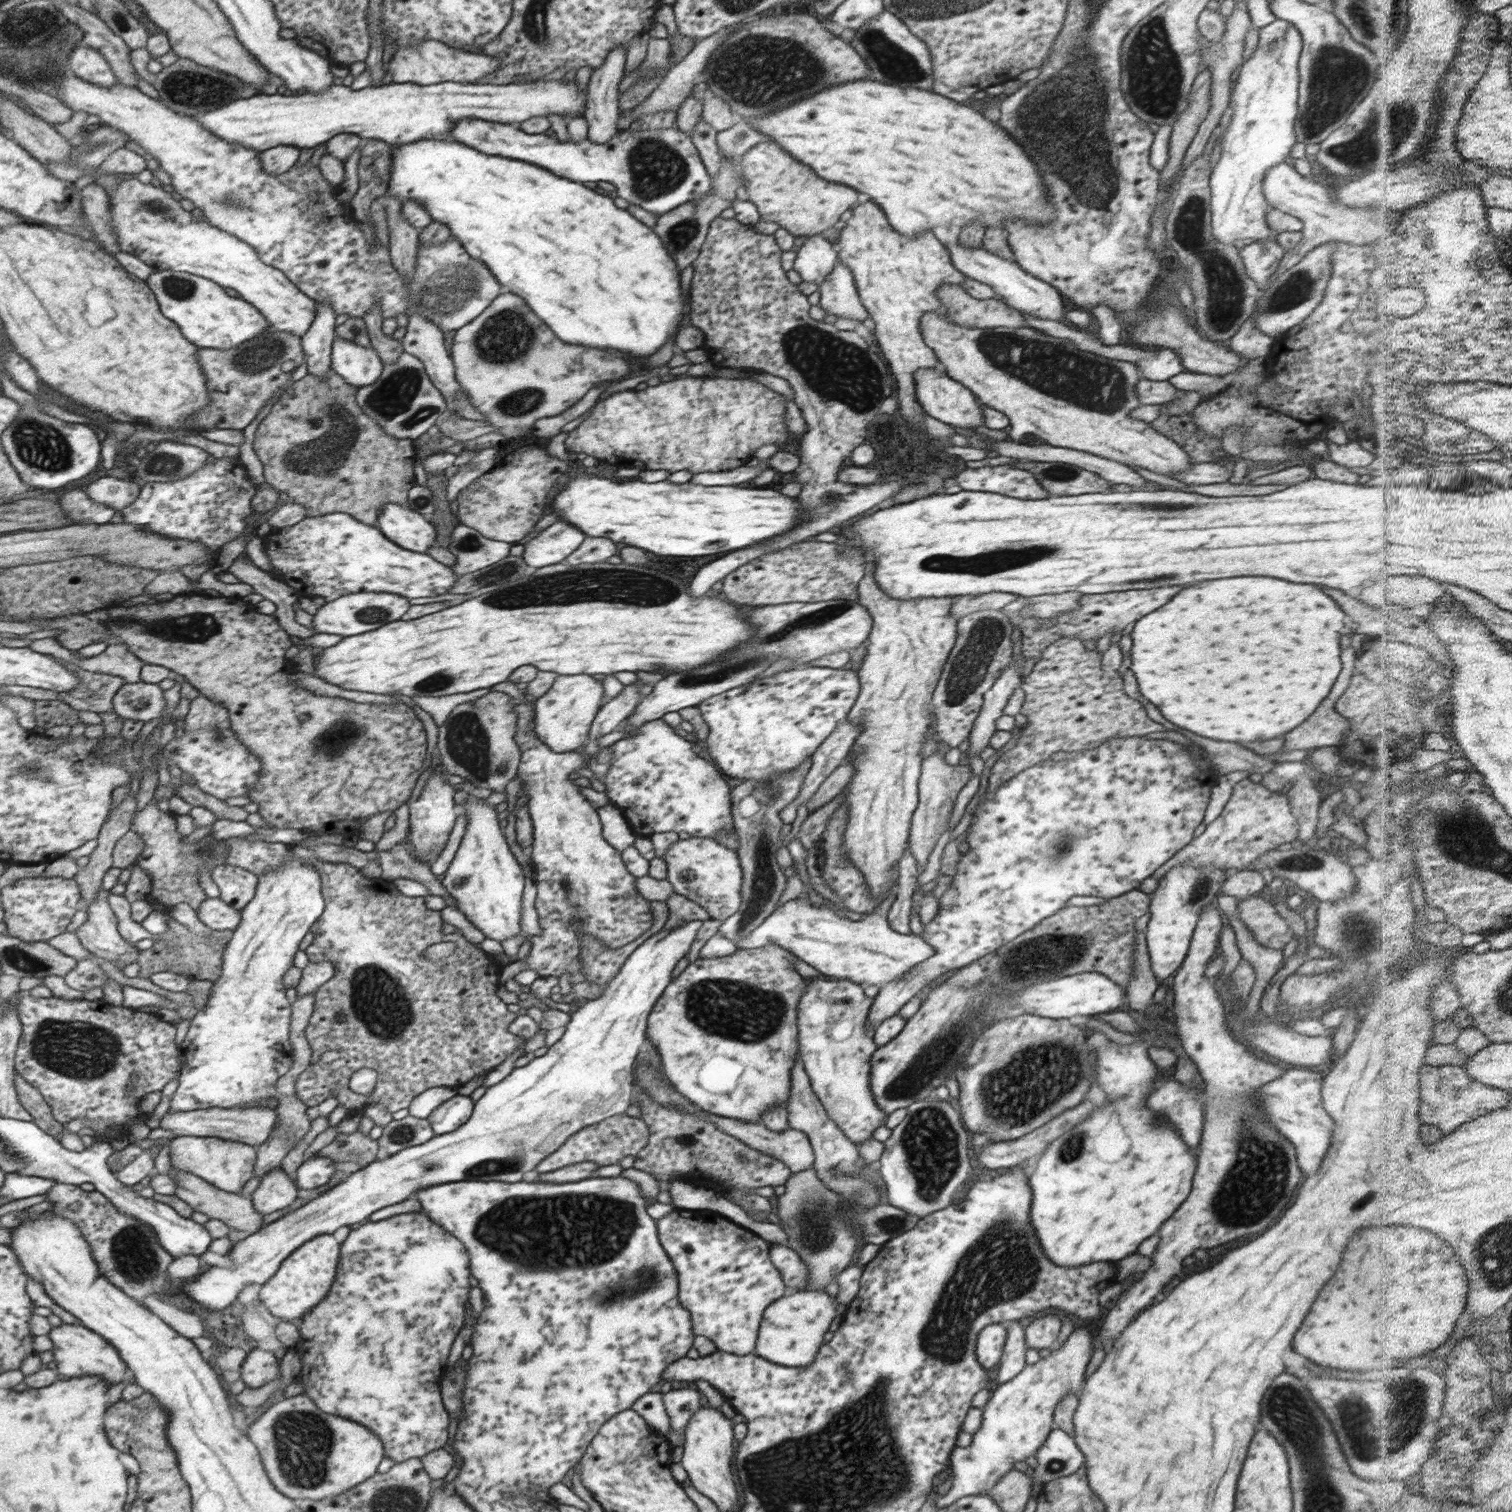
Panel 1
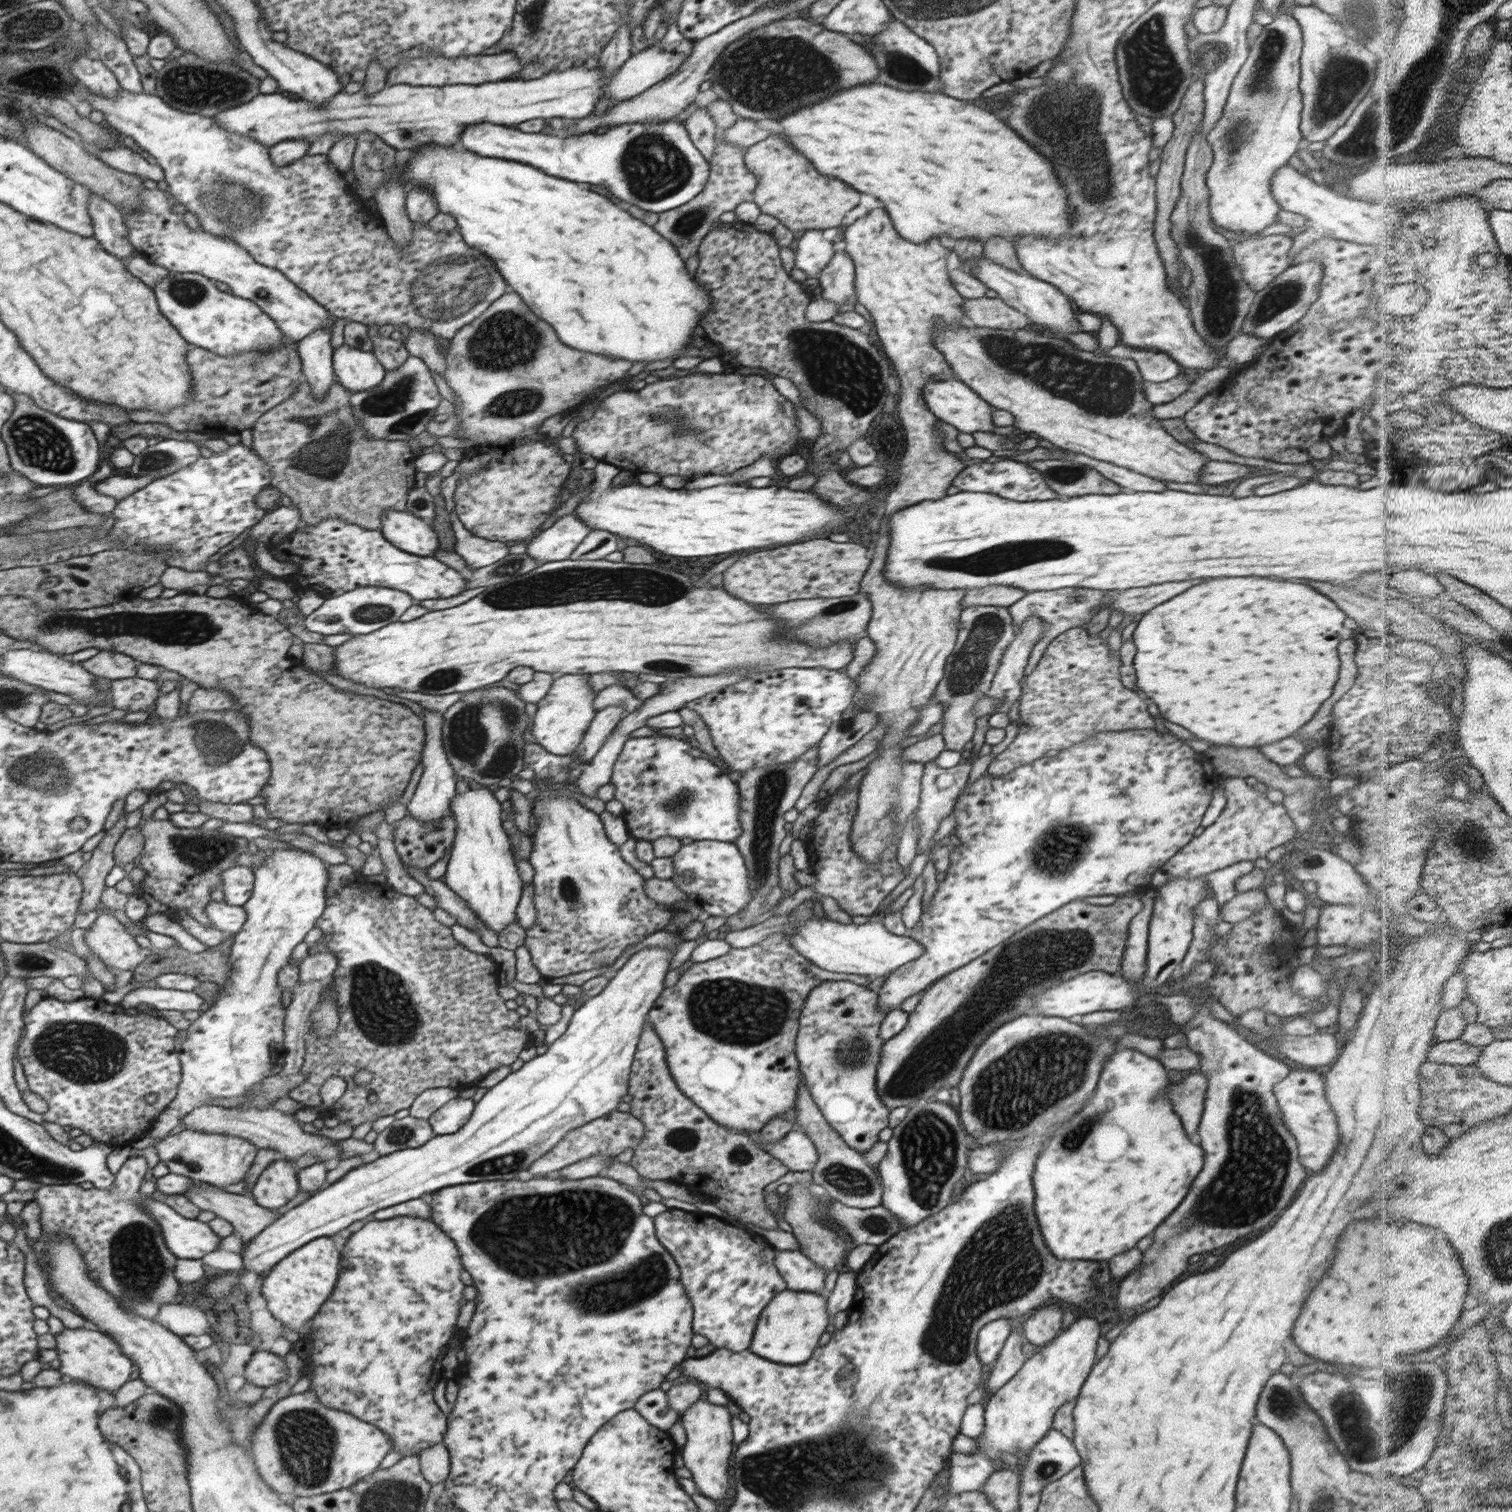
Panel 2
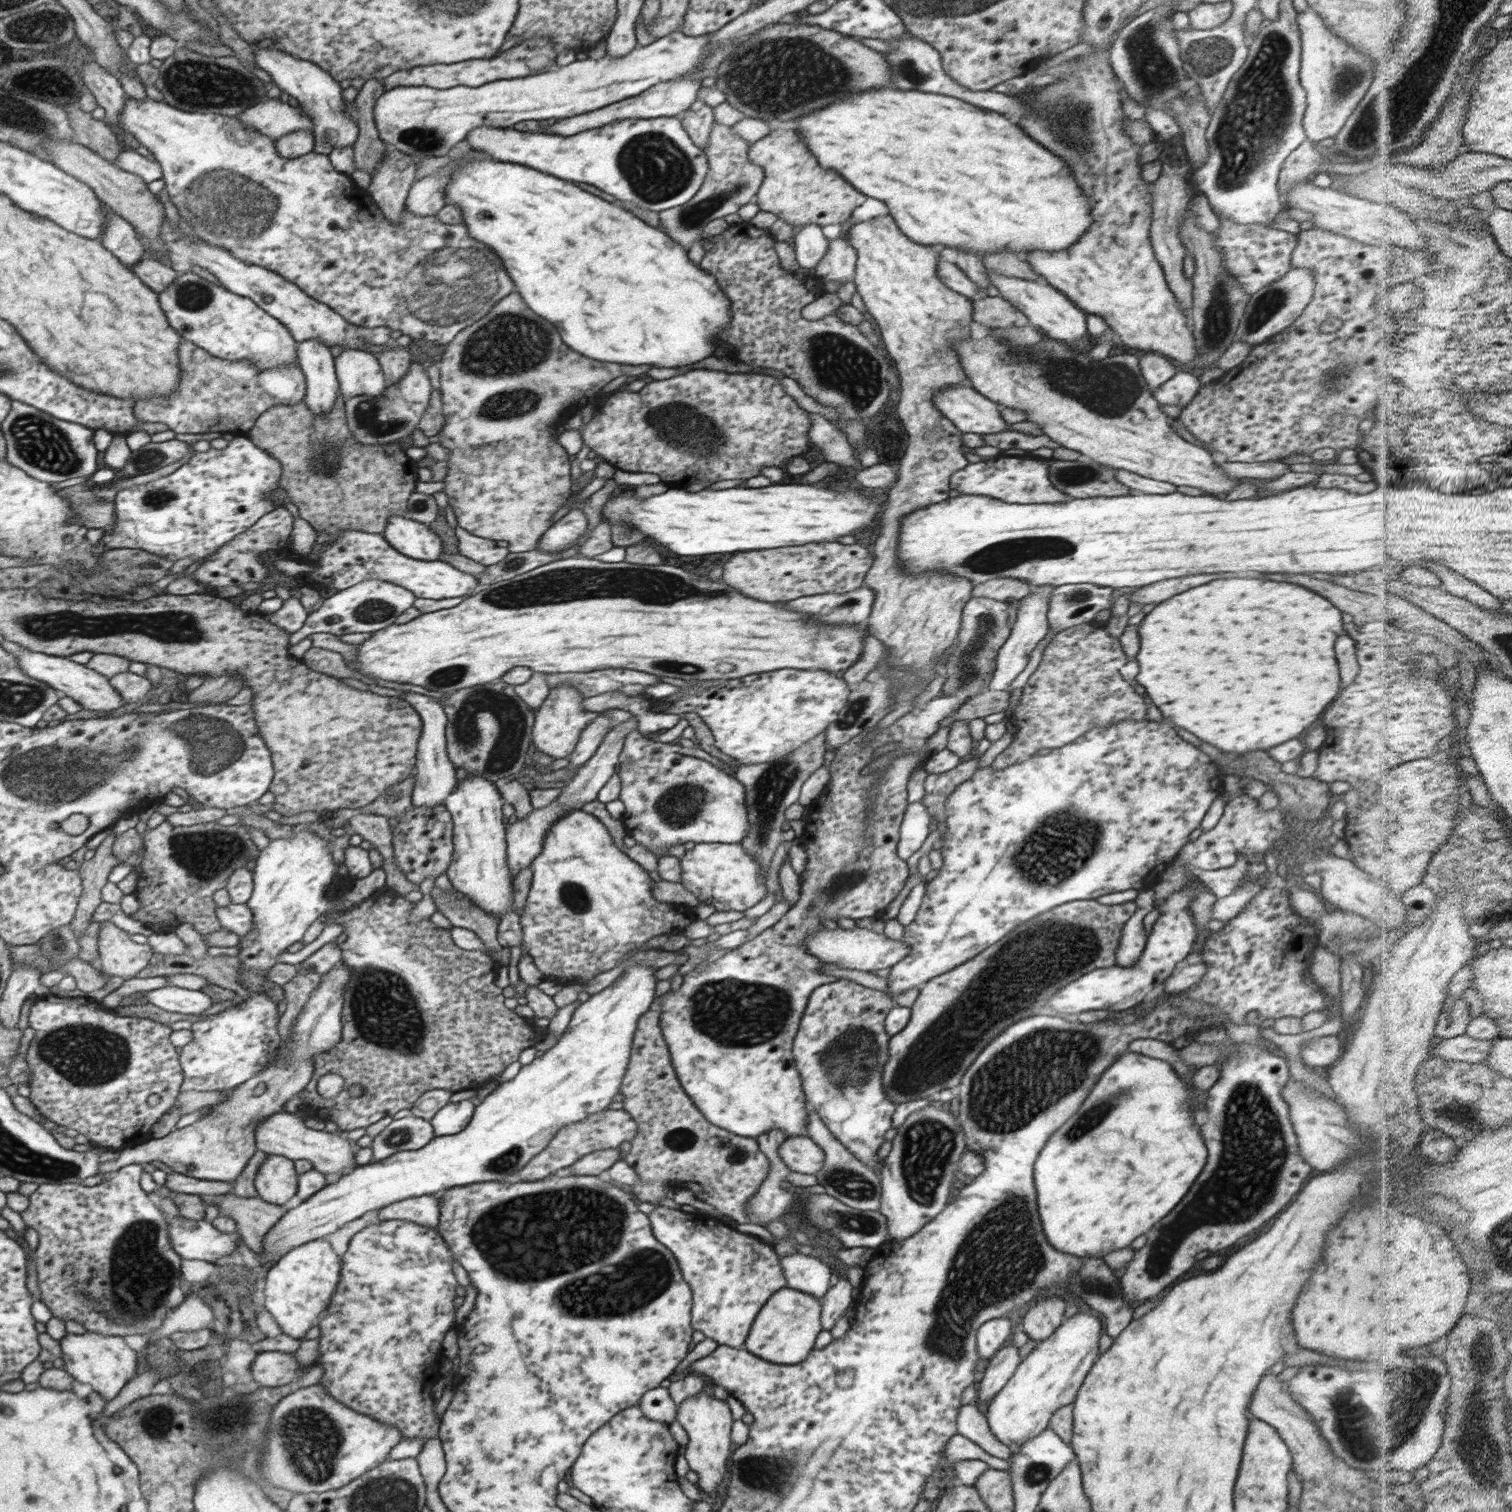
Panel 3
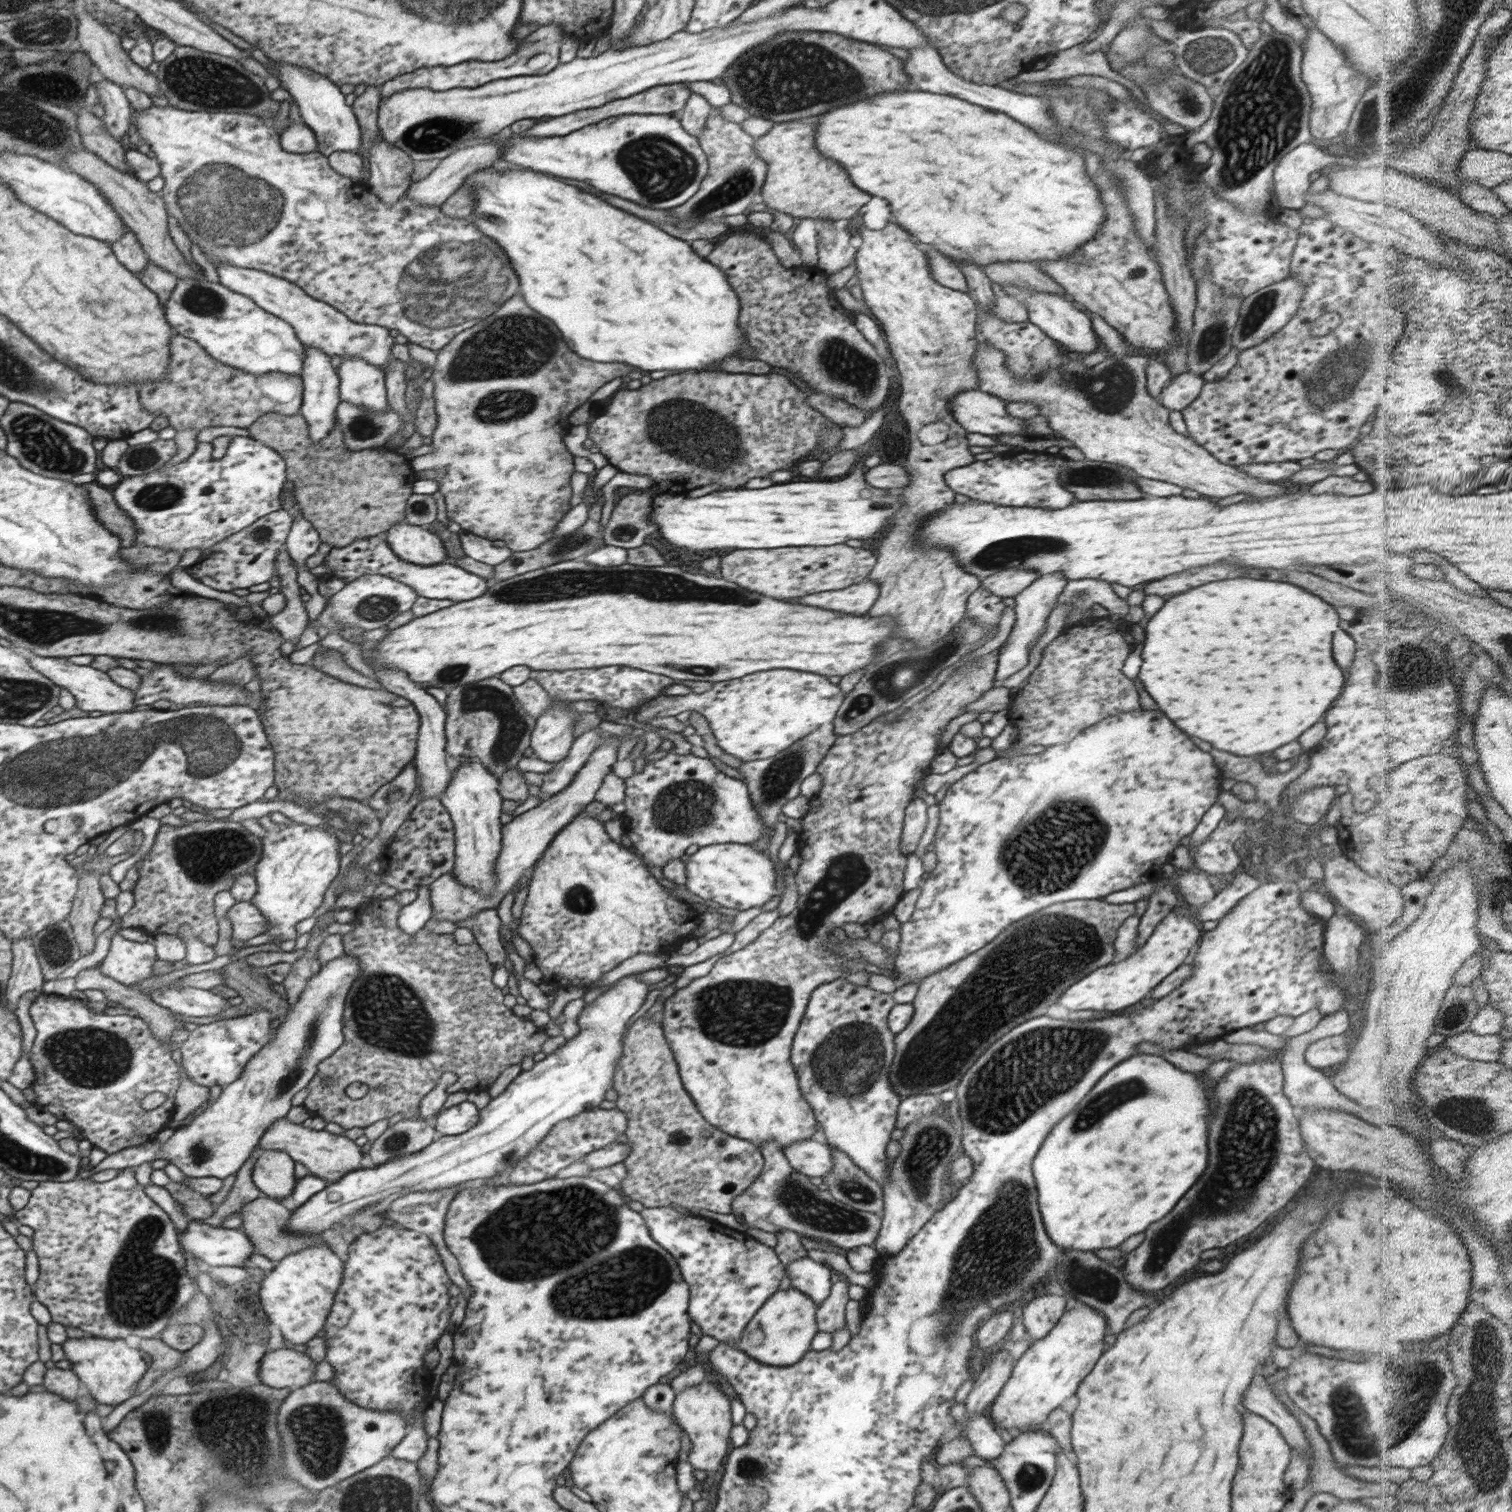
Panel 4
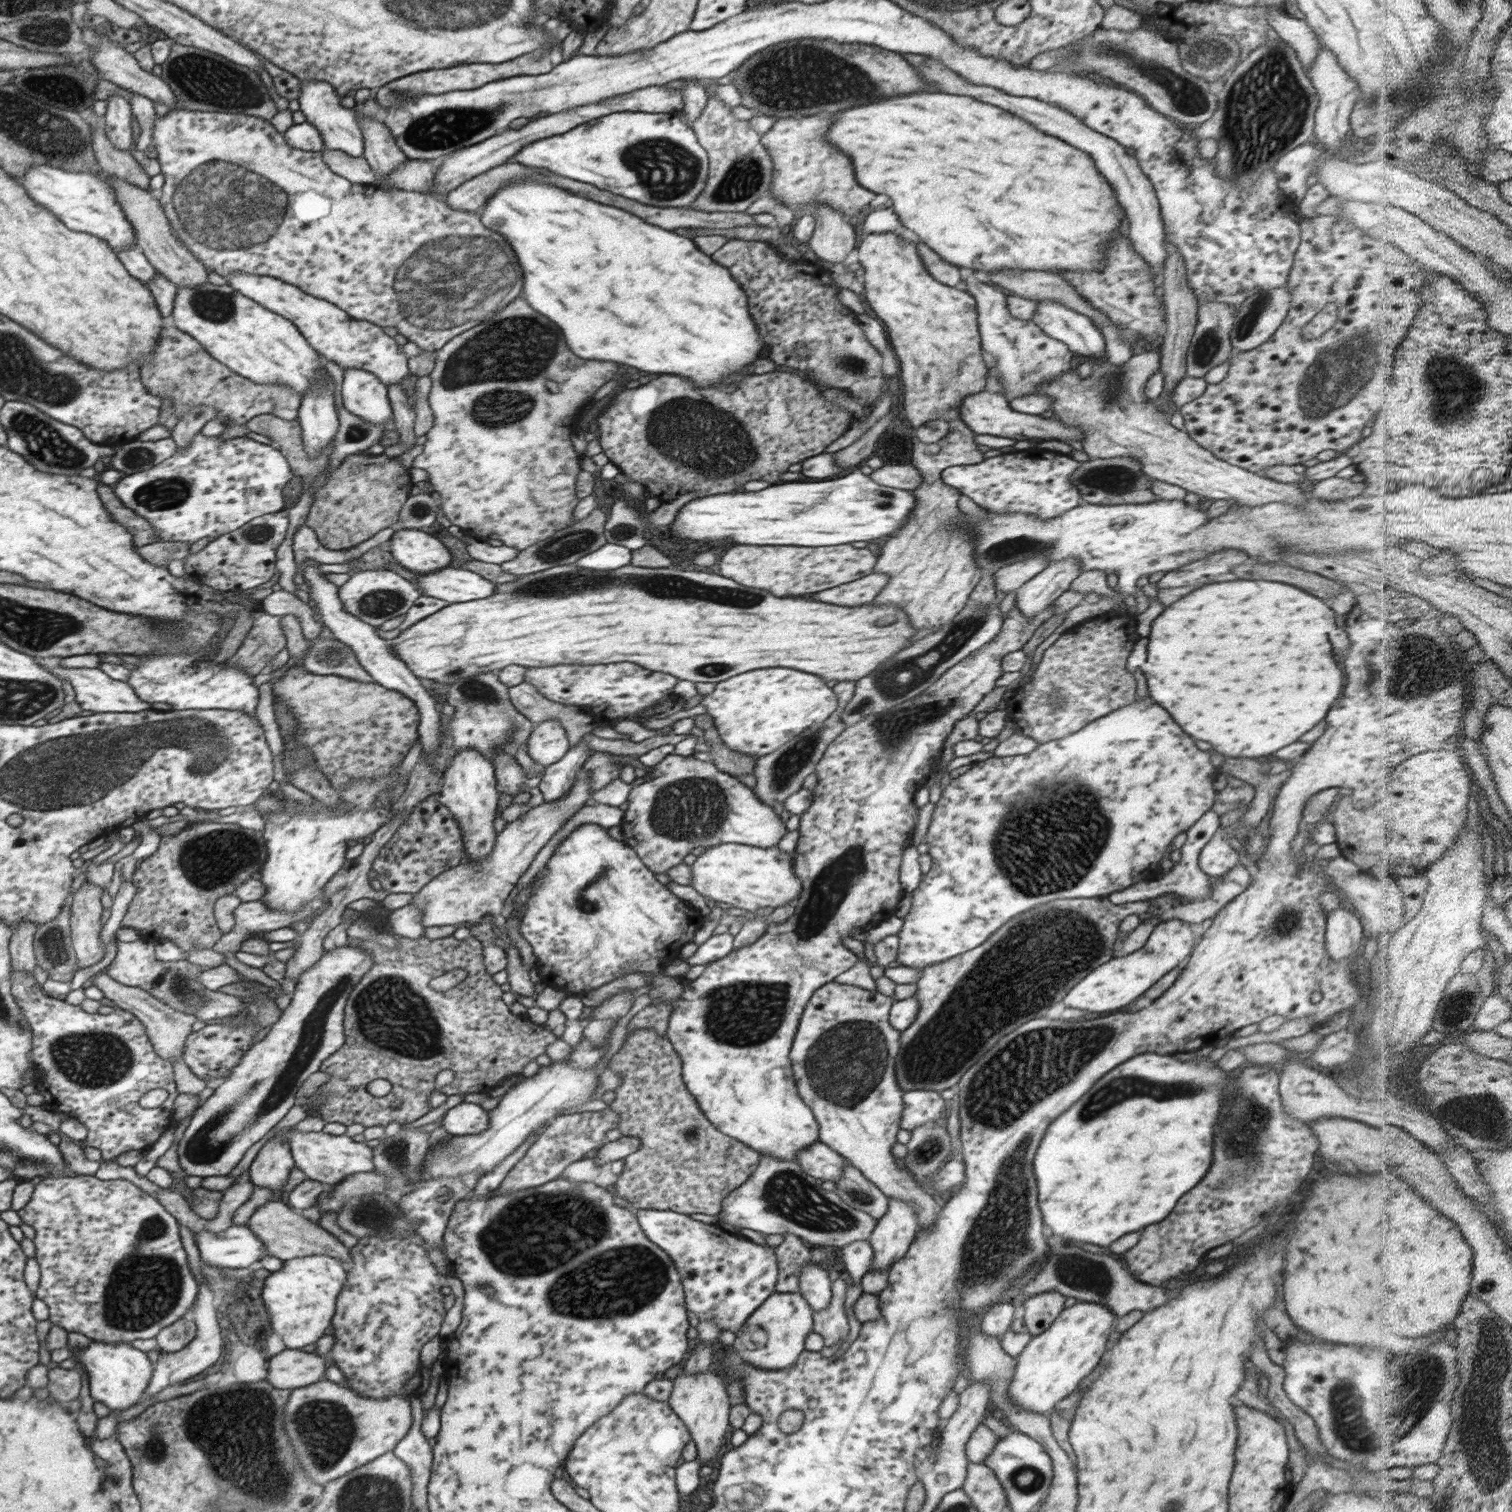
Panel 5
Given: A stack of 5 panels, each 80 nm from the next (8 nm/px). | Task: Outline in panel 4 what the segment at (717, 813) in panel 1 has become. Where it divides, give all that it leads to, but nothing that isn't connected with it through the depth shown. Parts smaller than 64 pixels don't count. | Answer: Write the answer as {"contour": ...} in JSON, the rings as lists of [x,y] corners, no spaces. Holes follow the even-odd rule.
{"contour":[[[673,747],[659,760],[639,763],[635,773],[625,779],[623,803],[626,811],[620,818],[624,834],[630,837],[632,847],[641,854],[645,864],[660,869],[670,860],[680,859],[692,844],[699,847],[726,843],[751,845],[774,833],[774,826],[765,826],[759,819],[745,782],[722,773],[710,758],[701,758],[692,753],[677,757]]]}

